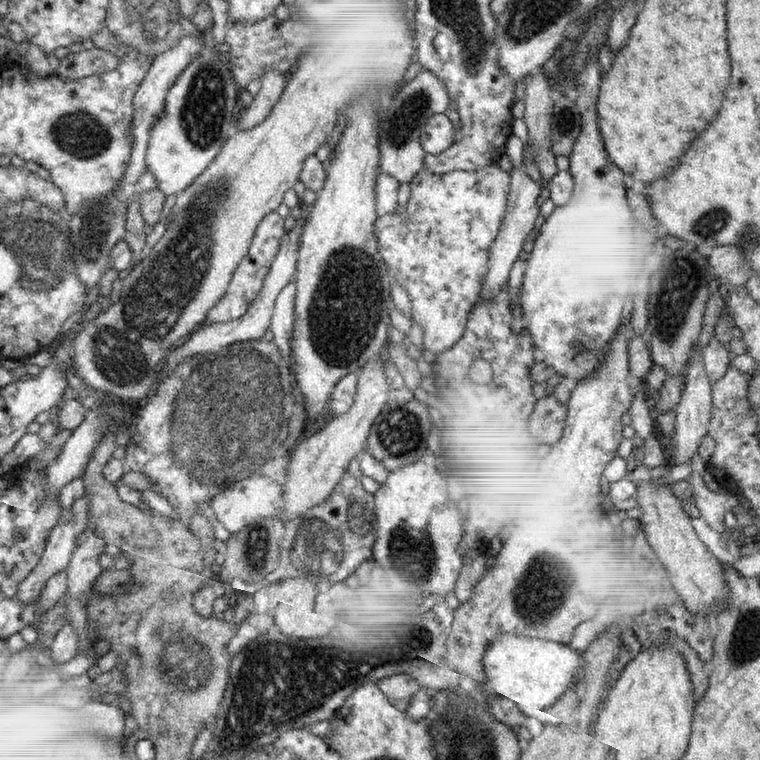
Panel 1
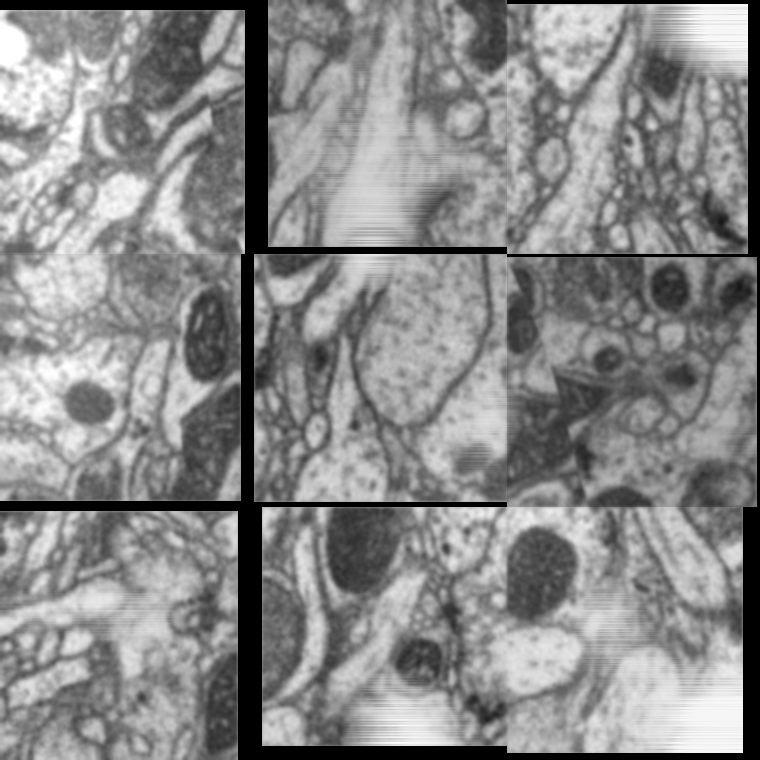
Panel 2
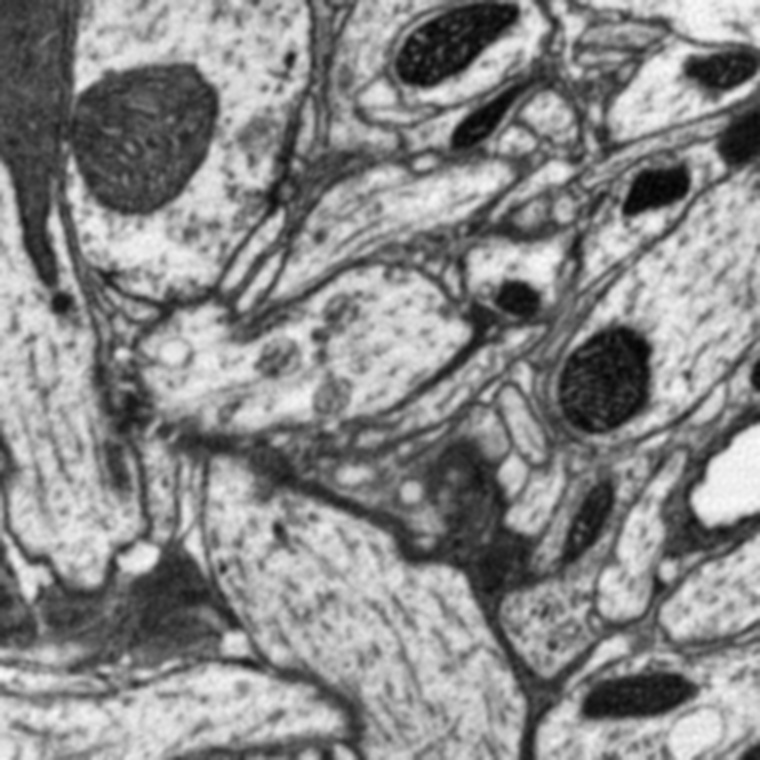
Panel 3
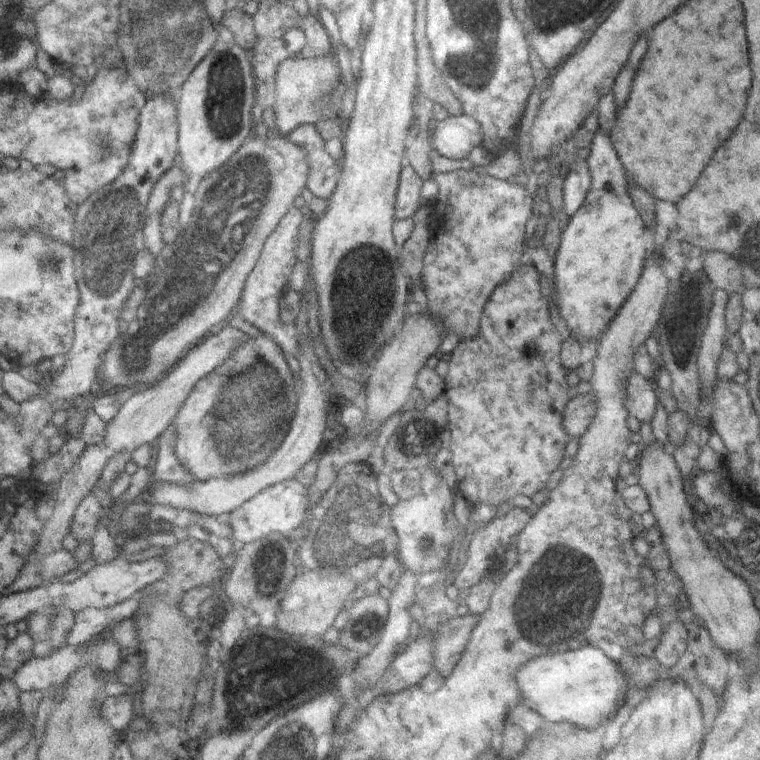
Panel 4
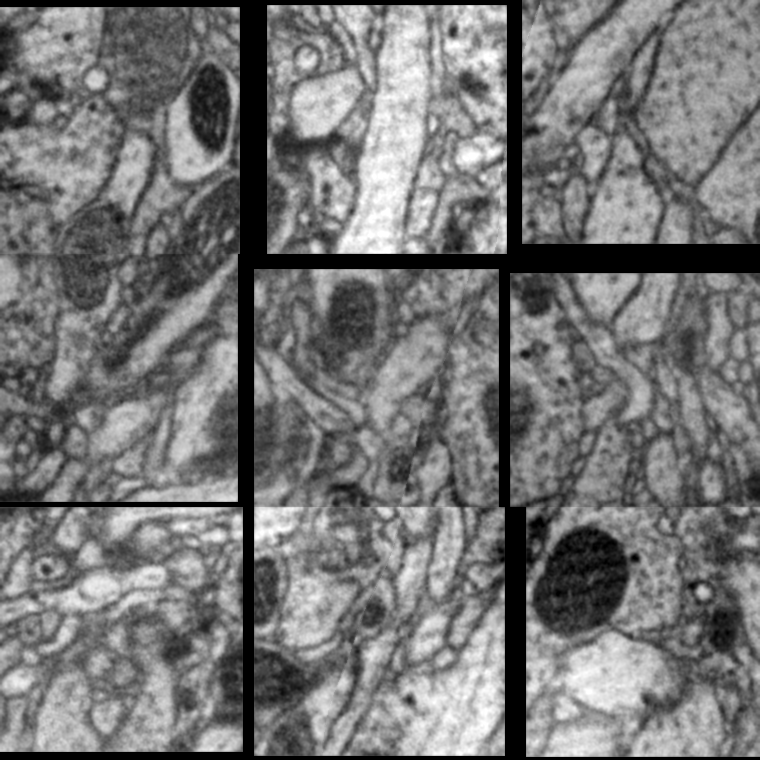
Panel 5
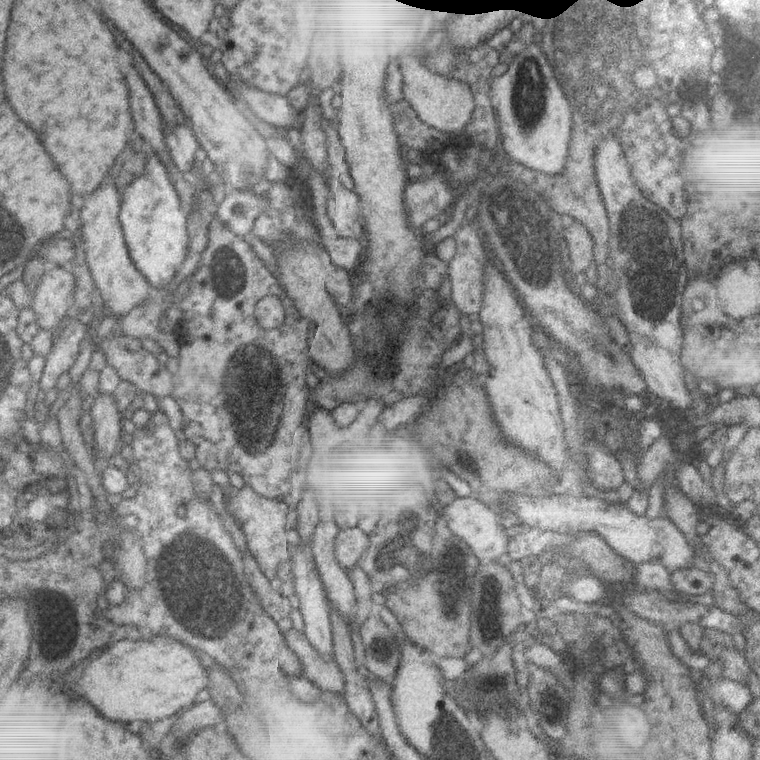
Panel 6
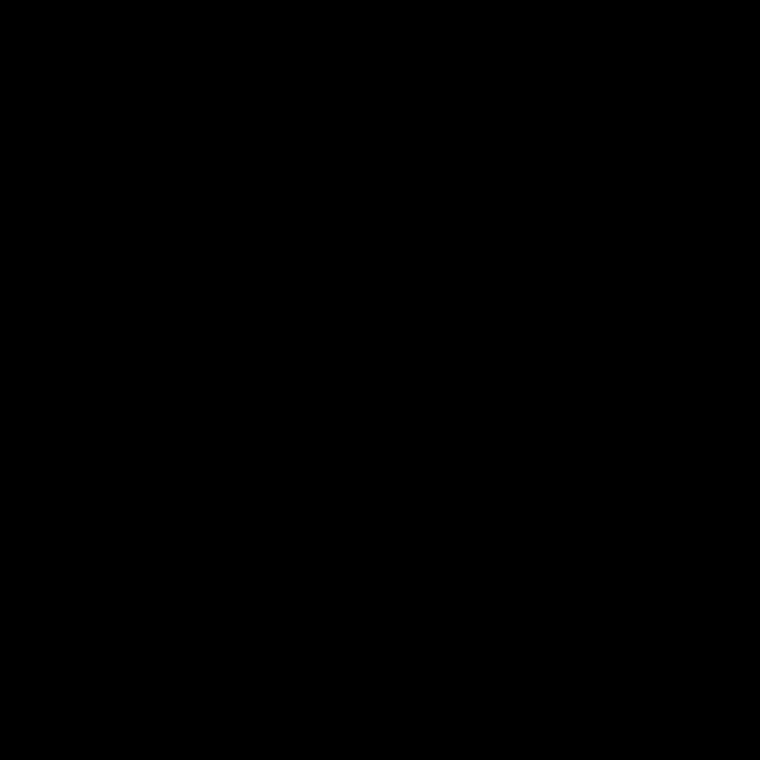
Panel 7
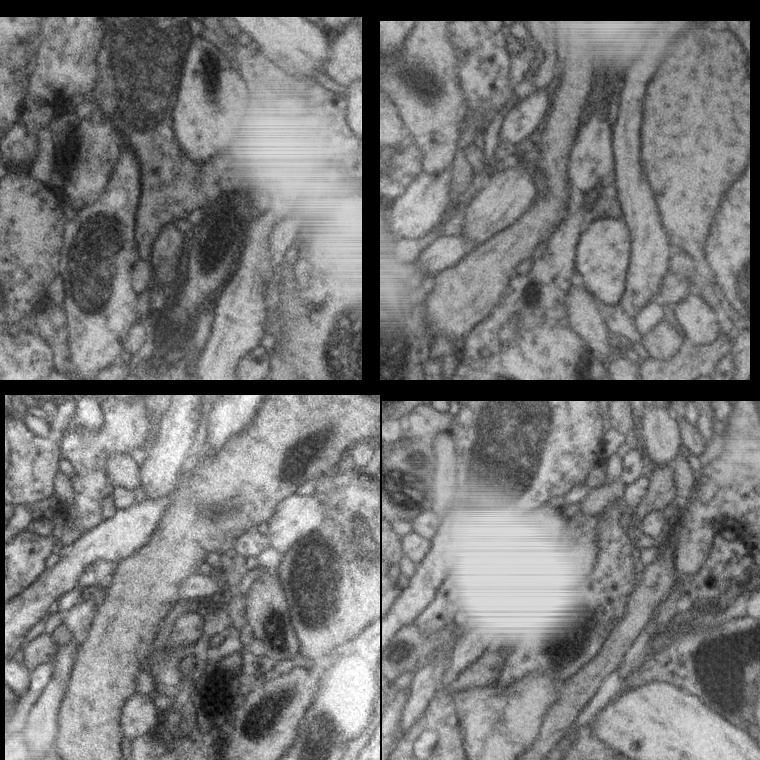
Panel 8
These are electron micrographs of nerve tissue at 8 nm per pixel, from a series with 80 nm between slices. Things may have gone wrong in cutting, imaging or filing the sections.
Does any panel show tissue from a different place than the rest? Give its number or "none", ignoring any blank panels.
3

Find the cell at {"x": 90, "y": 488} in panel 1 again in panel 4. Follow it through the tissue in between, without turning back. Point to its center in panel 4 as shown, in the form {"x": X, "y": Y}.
{"x": 174, "y": 650}

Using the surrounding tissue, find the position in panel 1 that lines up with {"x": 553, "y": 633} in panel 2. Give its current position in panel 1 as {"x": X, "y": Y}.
{"x": 562, "y": 650}

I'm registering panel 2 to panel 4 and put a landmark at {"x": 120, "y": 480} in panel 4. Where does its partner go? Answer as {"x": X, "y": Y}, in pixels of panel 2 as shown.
{"x": 114, "y": 250}

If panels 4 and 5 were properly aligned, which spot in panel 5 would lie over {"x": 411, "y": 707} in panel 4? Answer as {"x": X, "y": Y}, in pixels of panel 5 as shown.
{"x": 412, "y": 689}

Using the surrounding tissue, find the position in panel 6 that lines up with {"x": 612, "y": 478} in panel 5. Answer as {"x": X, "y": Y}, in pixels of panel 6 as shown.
{"x": 154, "y": 455}

